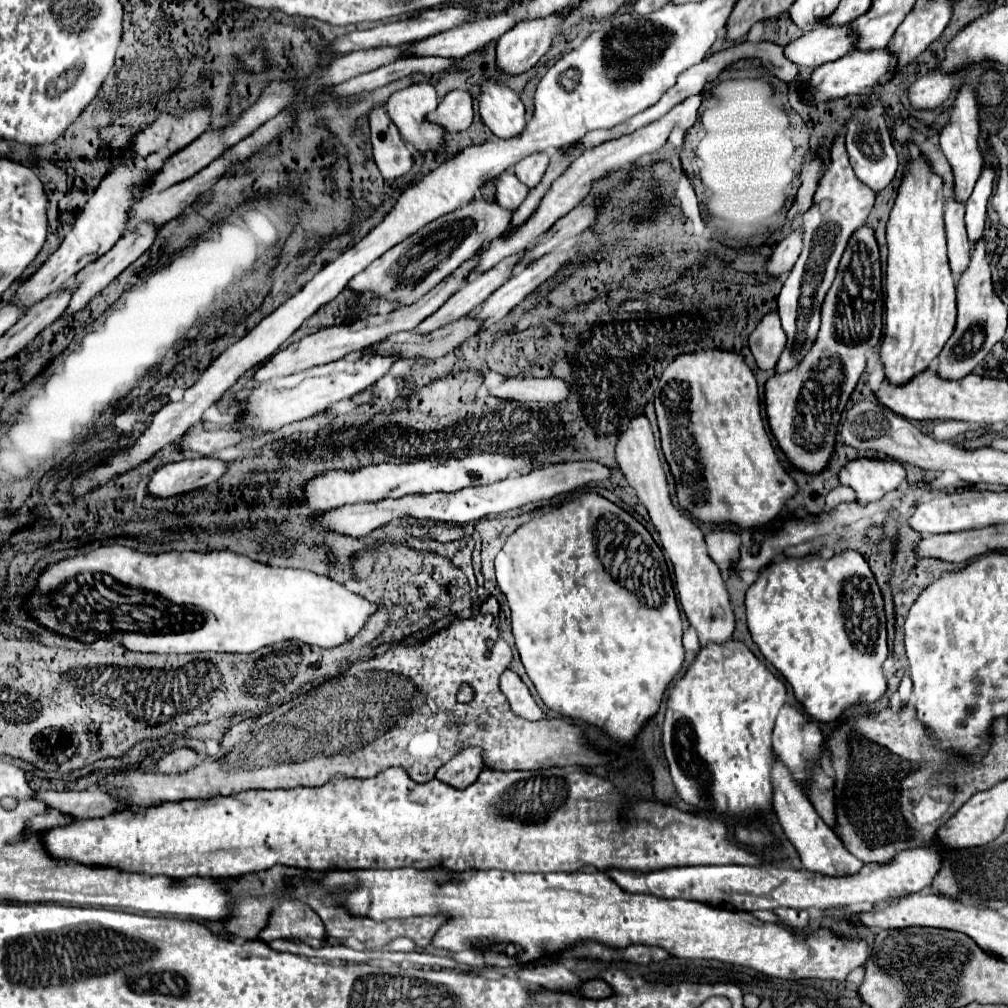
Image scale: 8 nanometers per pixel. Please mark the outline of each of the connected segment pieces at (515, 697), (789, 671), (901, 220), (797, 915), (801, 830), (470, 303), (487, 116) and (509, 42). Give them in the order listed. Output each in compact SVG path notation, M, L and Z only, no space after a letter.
M505 671L501 675L501 691L511 705L511 711L517 717L523 717L523 719L529 719L529 721L539 721L539 719L545 717L543 711L537 707L535 699L531 697L527 685L519 679L517 673Z
M845 551L827 561L817 555L773 561L761 569L757 581L747 589L745 607L749 633L763 657L787 679L797 701L819 723L833 723L843 711L855 705L871 705L885 695L887 679L883 675L883 661L889 647L883 597L869 565L859 553Z
M923 159L909 163L887 223L889 257L885 275L885 331L881 339L879 357L885 369L885 379L893 385L905 385L907 381L911 381L911 377L917 377L919 373L923 373L923 369L929 369L929 365L941 353L945 341L951 337L955 327L955 283L951 283L951 269L947 261L943 199L945 187L941 177L933 175Z
M779 907L775 909L775 915L793 931L799 931L799 929L805 929L807 923L809 923L809 915L807 911L797 911L797 909L785 909L785 907Z
M775 761L771 775L773 775L773 783L775 783L773 807L777 813L779 825L785 833L785 837L797 849L803 867L807 871L813 871L813 873L819 873L825 877L847 877L851 873L857 873L863 867L863 863L857 857L853 857L851 853L847 853L843 841L839 841L839 837L835 837L835 831L823 823L823 819L813 809L811 801L805 797L805 793L791 779L787 767L783 767L781 761Z
M523 251L515 253L515 257L505 257L503 261L499 261L499 265L495 265L495 269L483 273L483 277L477 277L475 281L471 281L471 285L463 285L455 295L451 295L447 299L447 303L443 307L439 307L431 317L427 317L425 321L419 323L419 333L429 333L433 329L439 329L455 319L465 317L471 309L479 307L489 293L493 293L495 289L499 289L499 285L503 285L519 265L523 265Z
M495 79L483 83L479 113L483 123L499 139L517 137L525 129L525 107L519 95Z
M563 11L537 21L523 21L507 31L497 43L497 69L505 75L529 71L549 49L551 39L559 33Z

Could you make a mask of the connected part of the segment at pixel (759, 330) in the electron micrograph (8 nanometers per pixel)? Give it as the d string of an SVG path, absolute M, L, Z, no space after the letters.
M777 311L767 313L749 335L749 349L757 361L759 369L775 369L777 361L787 345L787 335L783 333Z

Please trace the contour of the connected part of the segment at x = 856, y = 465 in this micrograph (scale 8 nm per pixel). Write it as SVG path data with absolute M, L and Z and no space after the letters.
M857 459L843 467L839 481L857 493L859 505L879 501L905 481L905 469L893 459Z

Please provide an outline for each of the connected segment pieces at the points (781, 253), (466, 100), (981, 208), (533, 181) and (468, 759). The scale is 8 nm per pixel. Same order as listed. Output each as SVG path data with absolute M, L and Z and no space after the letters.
M795 229L789 237L785 237L777 245L767 265L767 275L773 279L783 279L793 269L799 253L801 253L801 229Z
M451 91L443 97L439 107L429 115L447 131L465 131L473 121L473 97L469 91Z
M985 167L979 181L975 183L971 197L967 199L965 225L967 225L967 235L969 235L971 245L975 245L975 241L979 241L983 237L985 211L987 211L987 199L991 195L991 185L993 185L993 171Z
M529 155L515 165L515 175L519 175L519 181L523 181L523 185L533 189L543 179L547 165L549 165L547 155Z
M467 747L461 753L457 753L451 761L447 761L437 771L435 777L443 783L457 787L457 789L463 789L463 787L471 785L481 771L483 771L481 749L479 747Z

